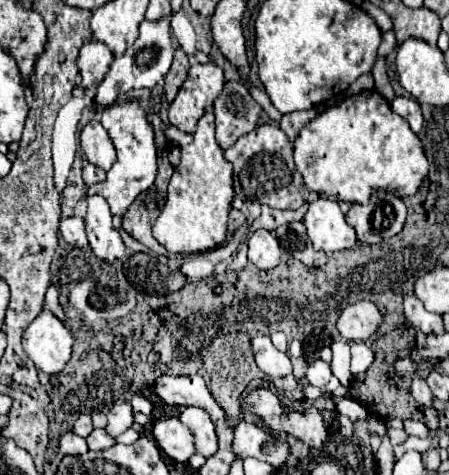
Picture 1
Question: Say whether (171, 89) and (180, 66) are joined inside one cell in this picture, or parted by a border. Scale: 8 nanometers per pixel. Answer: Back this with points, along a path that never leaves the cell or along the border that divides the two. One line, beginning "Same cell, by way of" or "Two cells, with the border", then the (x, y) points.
Same cell, by way of (178, 78)

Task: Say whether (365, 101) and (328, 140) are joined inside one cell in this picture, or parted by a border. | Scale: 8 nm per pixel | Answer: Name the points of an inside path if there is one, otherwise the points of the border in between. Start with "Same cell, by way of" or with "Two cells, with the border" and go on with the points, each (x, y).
Same cell, by way of (354, 132)

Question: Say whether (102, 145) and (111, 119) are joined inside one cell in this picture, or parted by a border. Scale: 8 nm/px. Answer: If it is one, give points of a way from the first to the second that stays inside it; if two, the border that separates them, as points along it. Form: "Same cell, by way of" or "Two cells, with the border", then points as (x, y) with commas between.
Two cells, with the border (98, 117), (102, 126), (110, 135), (117, 152), (116, 162), (107, 171)

